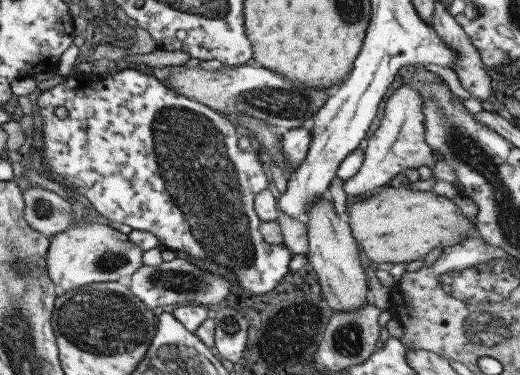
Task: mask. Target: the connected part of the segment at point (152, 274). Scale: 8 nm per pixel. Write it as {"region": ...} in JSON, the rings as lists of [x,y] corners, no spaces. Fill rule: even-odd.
{"region":[[[179,255],[171,261],[163,261],[158,266],[145,265],[133,275],[123,280],[129,290],[154,312],[162,309],[171,309],[174,306],[219,304],[228,294],[231,294],[231,282],[217,273],[201,270],[184,255]]]}

